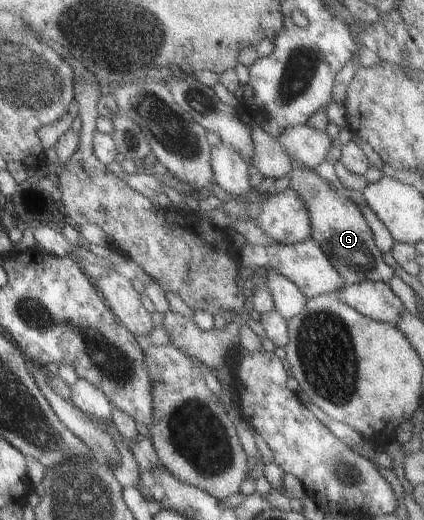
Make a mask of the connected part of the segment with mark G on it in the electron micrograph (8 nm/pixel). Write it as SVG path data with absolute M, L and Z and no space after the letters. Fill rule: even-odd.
M294 166L288 174L288 188L300 196L308 218L310 218L310 240L316 242L328 263L343 279L343 284L354 284L364 280L387 282L394 275L394 270L383 260L378 248L374 245L372 234L360 208L348 198L342 197L326 180L320 178L314 169L302 170Z

